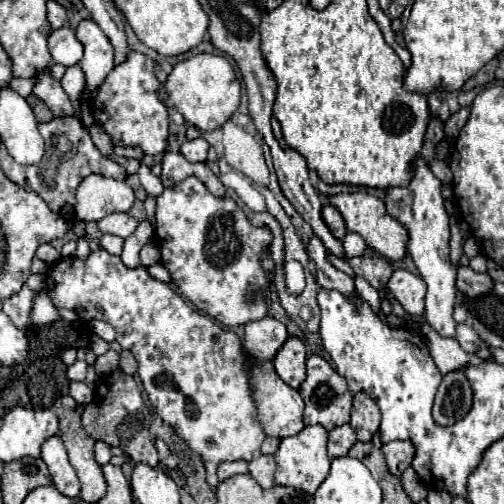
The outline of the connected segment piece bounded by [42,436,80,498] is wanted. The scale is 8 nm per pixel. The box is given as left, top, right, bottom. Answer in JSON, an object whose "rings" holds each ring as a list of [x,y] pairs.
{"rings":[[[52,436],[42,444],[42,460],[46,462],[46,466],[52,474],[54,486],[64,496],[76,498],[80,494],[80,480],[76,478],[76,470],[72,470],[64,444],[60,442],[58,436]]]}

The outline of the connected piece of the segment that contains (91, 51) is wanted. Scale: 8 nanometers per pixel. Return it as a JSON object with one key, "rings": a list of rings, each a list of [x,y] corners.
{"rings":[[[82,20],[76,28],[76,38],[84,46],[80,68],[86,74],[84,98],[90,98],[114,68],[114,48],[94,20]]]}

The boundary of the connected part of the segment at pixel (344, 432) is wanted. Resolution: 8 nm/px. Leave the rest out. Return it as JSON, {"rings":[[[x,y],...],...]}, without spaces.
{"rings":[[[350,424],[334,428],[330,432],[330,440],[328,440],[328,456],[332,460],[346,456],[348,450],[354,446],[354,442],[356,442],[356,432],[350,428]]]}

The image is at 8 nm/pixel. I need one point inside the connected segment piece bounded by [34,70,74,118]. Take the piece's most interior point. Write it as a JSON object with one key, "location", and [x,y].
{"location":[47,89]}

